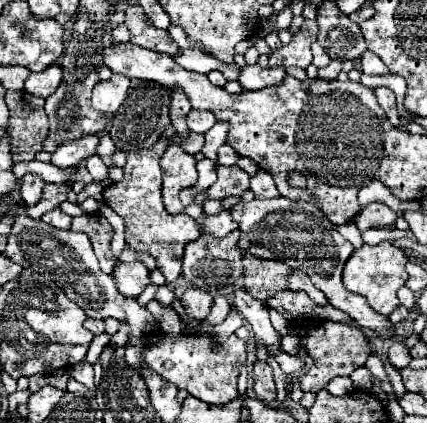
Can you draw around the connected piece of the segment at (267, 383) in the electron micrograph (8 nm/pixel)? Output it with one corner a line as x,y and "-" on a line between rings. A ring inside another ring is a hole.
255,362
253,366
253,380
255,380
255,396
263,404
275,402
275,382
271,374
271,366
267,362

